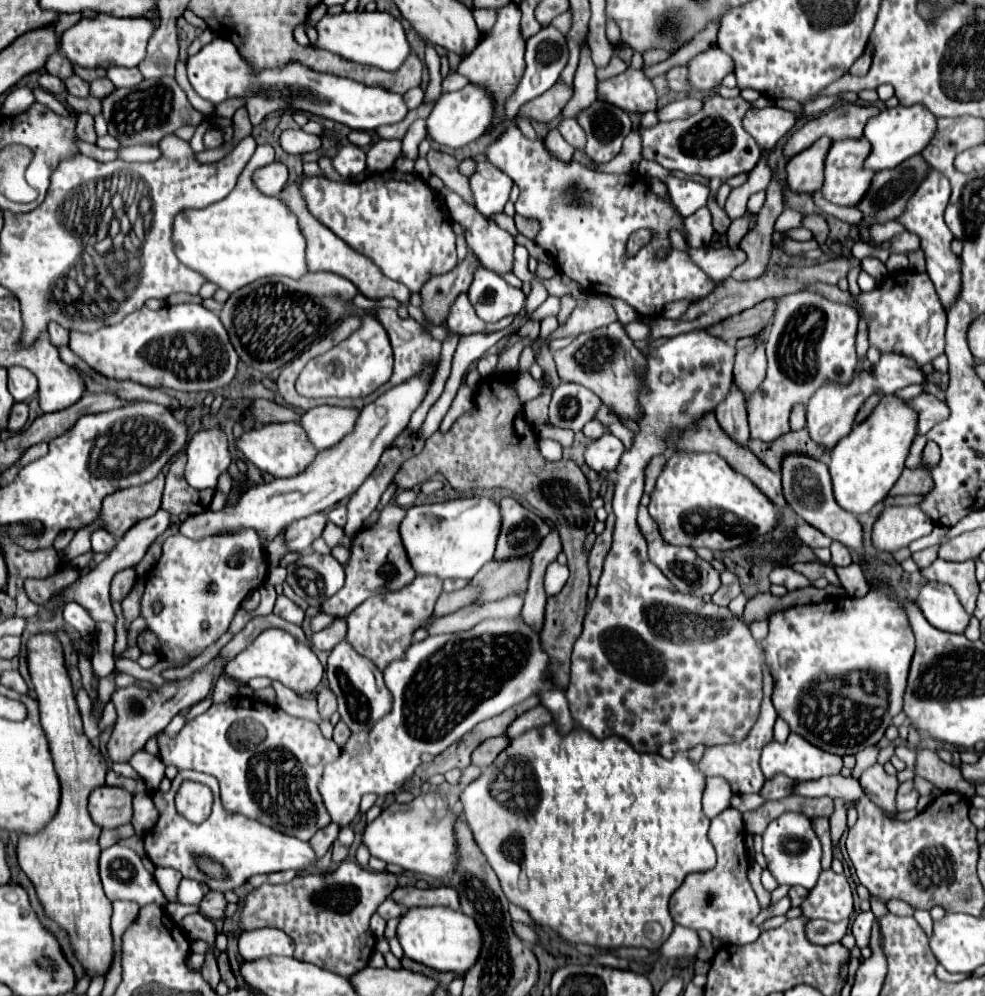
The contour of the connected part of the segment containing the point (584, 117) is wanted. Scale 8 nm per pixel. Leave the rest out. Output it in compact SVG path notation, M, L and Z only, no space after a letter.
M598 99L578 115L578 123L588 135L586 153L598 163L608 163L618 155L624 137L632 131L626 111Z

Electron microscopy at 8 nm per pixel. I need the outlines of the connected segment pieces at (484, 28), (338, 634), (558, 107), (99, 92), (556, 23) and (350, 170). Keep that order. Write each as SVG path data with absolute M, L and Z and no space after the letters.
M474 9L474 19L478 29L482 33L488 33L496 21L496 9Z
M334 619L332 625L328 625L326 629L312 635L312 643L314 643L316 649L330 651L330 649L336 647L336 643L340 639L344 639L344 635L346 635L346 621L344 619Z
M558 81L556 87L552 87L552 91L532 99L532 103L526 103L520 109L520 115L526 117L528 121L550 123L550 121L554 121L562 113L564 105L570 101L572 93L574 93L572 85L566 85L564 81Z
M98 79L98 81L92 81L90 83L90 95L98 97L98 99L104 99L108 97L116 87L108 81L108 79Z
M568 9L566 13L560 13L558 17L554 17L552 21L550 21L550 25L552 27L556 27L558 31L564 31L564 35L570 31L570 27L572 27L572 11Z
M348 143L340 149L340 153L332 159L332 165L334 169L342 175L342 177L354 177L354 175L360 175L364 169L366 169L366 153Z

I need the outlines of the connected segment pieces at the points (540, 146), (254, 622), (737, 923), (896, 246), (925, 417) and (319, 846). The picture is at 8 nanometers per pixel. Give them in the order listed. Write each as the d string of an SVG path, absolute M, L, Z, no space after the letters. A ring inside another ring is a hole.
M508 127L496 143L492 143L486 149L486 155L492 165L500 167L504 173L508 173L514 183L520 187L520 197L516 201L516 213L526 219L536 219L540 223L540 231L536 235L536 243L554 255L558 269L568 275L572 281L580 283L586 291L596 291L612 297L624 299L628 305L632 305L642 317L656 317L662 313L664 305L670 301L698 301L704 299L716 283L702 273L700 267L696 267L690 257L684 251L670 249L664 259L658 261L658 247L670 247L668 231L670 227L676 227L680 233L682 229L682 215L676 211L672 201L660 201L644 183L644 177L638 173L630 175L610 175L610 173L596 173L594 169L570 161L564 163L556 159L544 145L544 139L538 137L536 141L530 141L522 135L518 127ZM636 229L654 229L654 239L642 247L634 257L626 257L626 239Z
M272 613L272 615L264 615L264 617L254 617L254 619L250 619L250 623L248 623L238 635L234 635L234 639L232 639L220 653L230 661L230 659L236 657L240 651L244 651L244 647L248 647L264 629L270 629L270 627L280 627L280 629L288 631L290 635L294 635L296 639L300 639L302 643L306 643L306 635L304 635L302 627L292 625L292 623L288 623L288 621L284 621L282 617L276 617L276 615Z
M726 809L722 811L720 815L716 815L712 819L712 825L710 825L710 839L712 839L712 845L718 853L718 863L714 869L706 871L706 873L692 873L684 879L684 883L678 887L678 891L674 891L674 895L670 897L670 915L674 919L674 923L678 925L684 925L684 927L690 927L690 929L708 929L712 933L714 939L718 941L724 941L724 945L746 945L756 941L758 935L760 935L760 927L754 925L754 917L760 913L760 905L758 905L758 899L750 887L750 881L746 877L746 871L748 871L748 865L750 865L750 859L744 851L744 823L742 823L742 813L736 811L736 809ZM690 883L708 883L704 889L704 893L692 893L692 901L688 899L688 891L690 891Z
M904 231L902 235L896 235L890 239L890 251L892 253L906 253L906 251L916 251L920 247L920 239L916 235Z
M922 393L920 397L916 397L916 399L908 401L908 403L920 415L920 421L918 421L918 433L920 435L928 433L936 423L944 421L950 415L948 405L944 401L940 401L940 399L936 399L934 395L930 395L930 393Z
M330 823L328 827L324 827L324 829L320 829L308 843L312 845L312 849L314 849L314 853L316 853L316 859L320 859L320 857L324 857L324 853L332 847L332 843L336 841L336 837L338 837L338 831L340 831L340 827L336 825L336 823Z

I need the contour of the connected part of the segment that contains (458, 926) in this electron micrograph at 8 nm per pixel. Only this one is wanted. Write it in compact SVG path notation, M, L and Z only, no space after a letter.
M448 907L408 909L398 923L396 935L408 959L424 963L436 971L464 973L476 963L480 955L480 927L476 927L476 921L472 917Z

